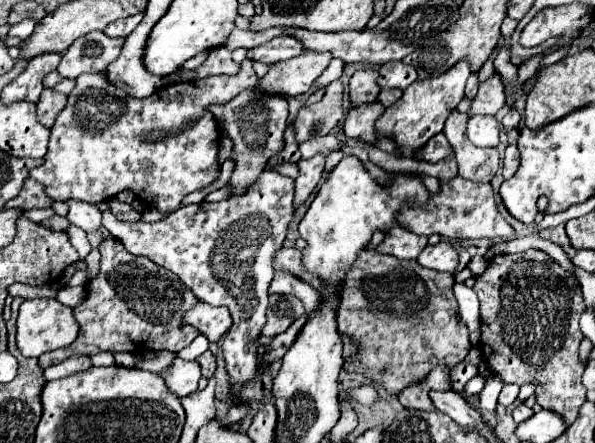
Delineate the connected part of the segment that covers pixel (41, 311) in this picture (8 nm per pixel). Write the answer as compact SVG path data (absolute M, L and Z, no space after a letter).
M27 299L19 307L17 347L23 357L39 357L41 353L67 347L77 339L77 333L79 325L73 317L73 309L61 305L57 299Z

